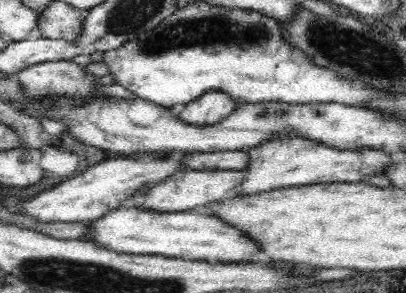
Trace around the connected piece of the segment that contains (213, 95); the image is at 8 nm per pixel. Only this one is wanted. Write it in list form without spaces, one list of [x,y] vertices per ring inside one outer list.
[[[221,91],[203,93],[196,101],[185,105],[178,118],[189,125],[213,125],[223,121],[238,107],[237,101]]]

